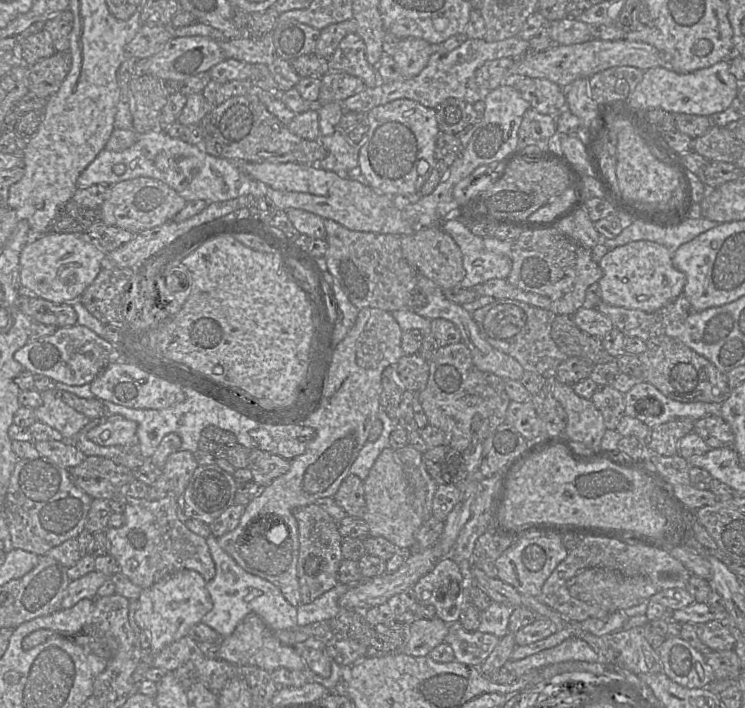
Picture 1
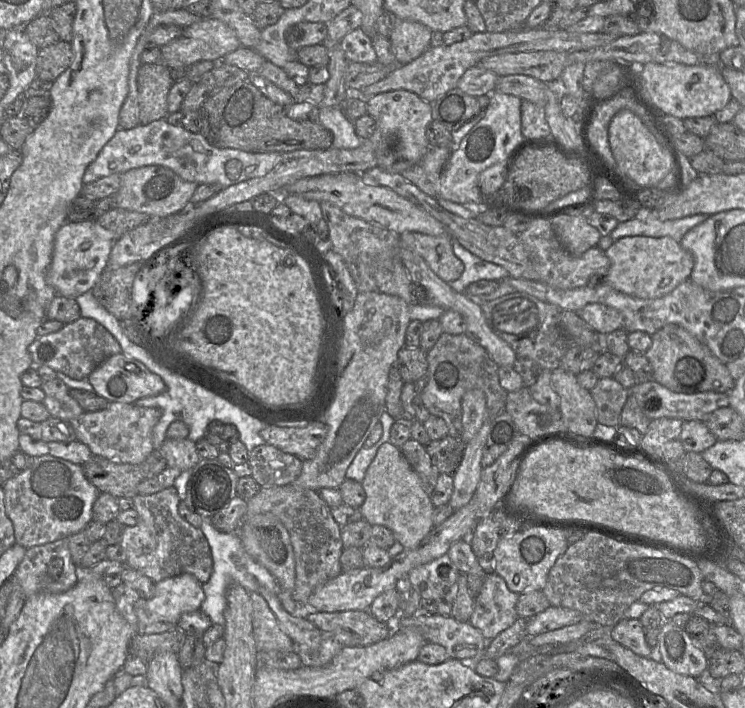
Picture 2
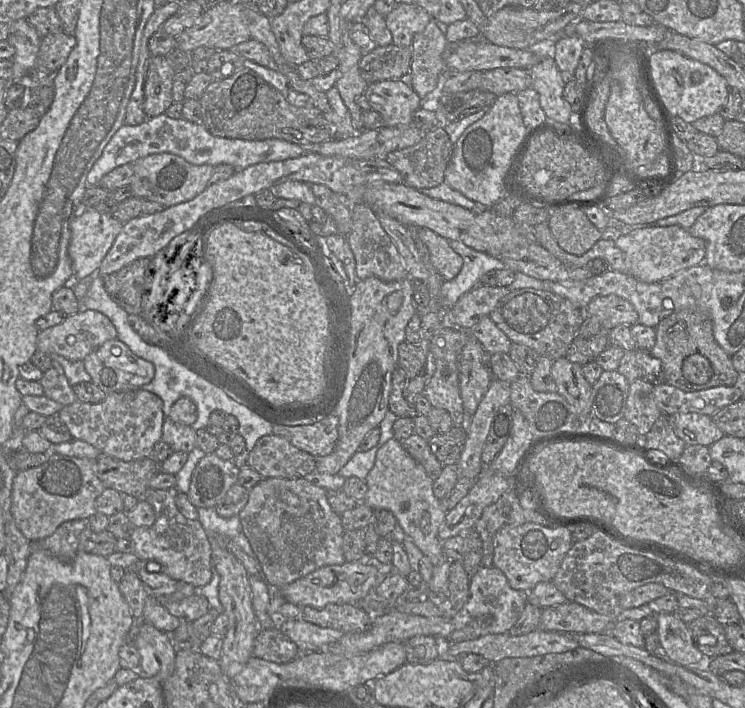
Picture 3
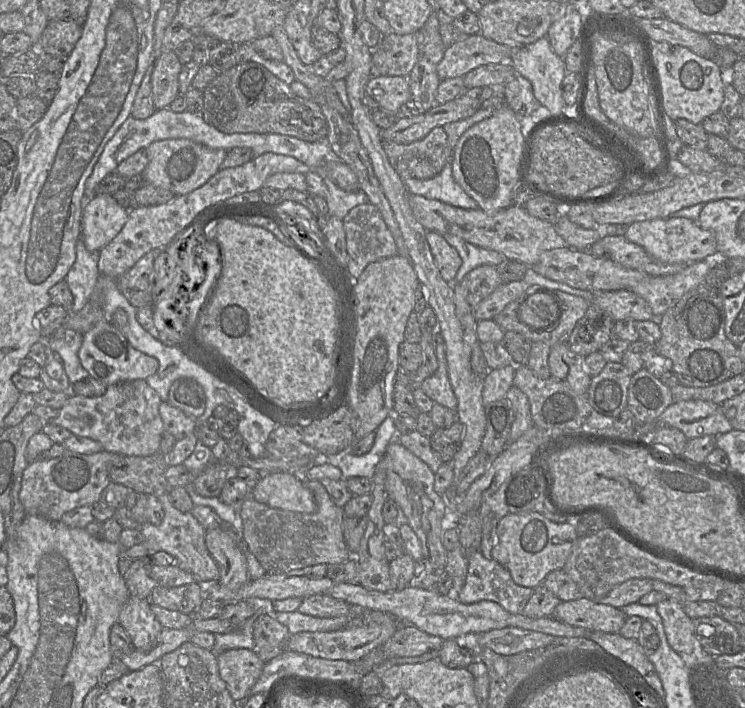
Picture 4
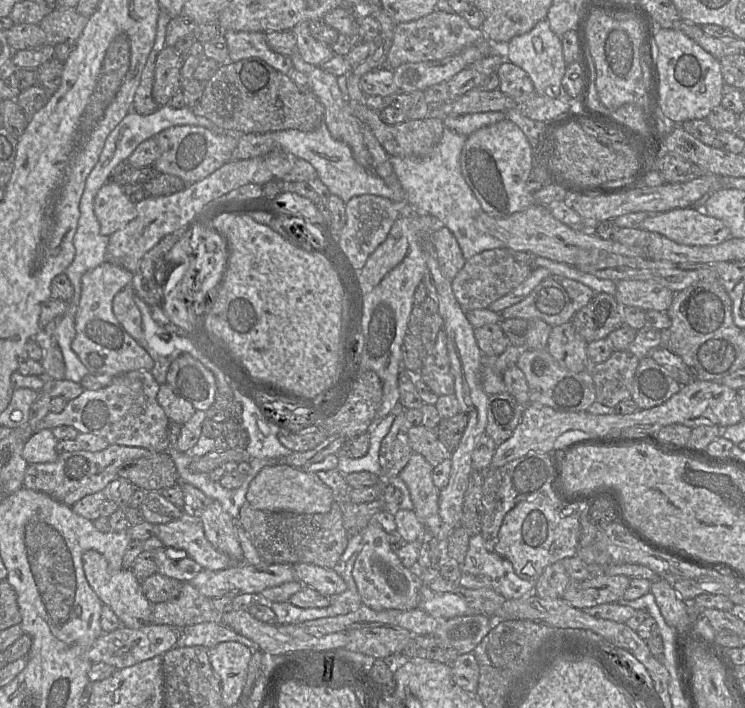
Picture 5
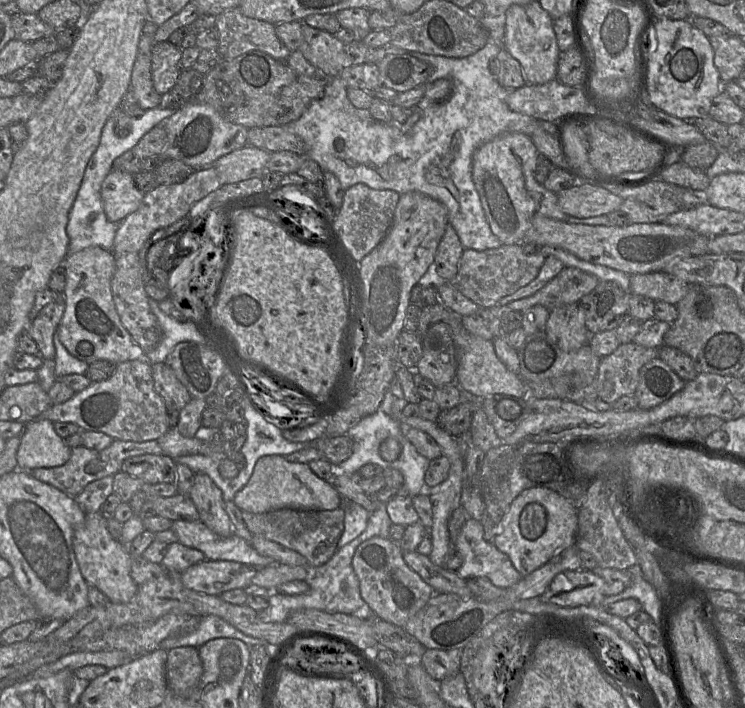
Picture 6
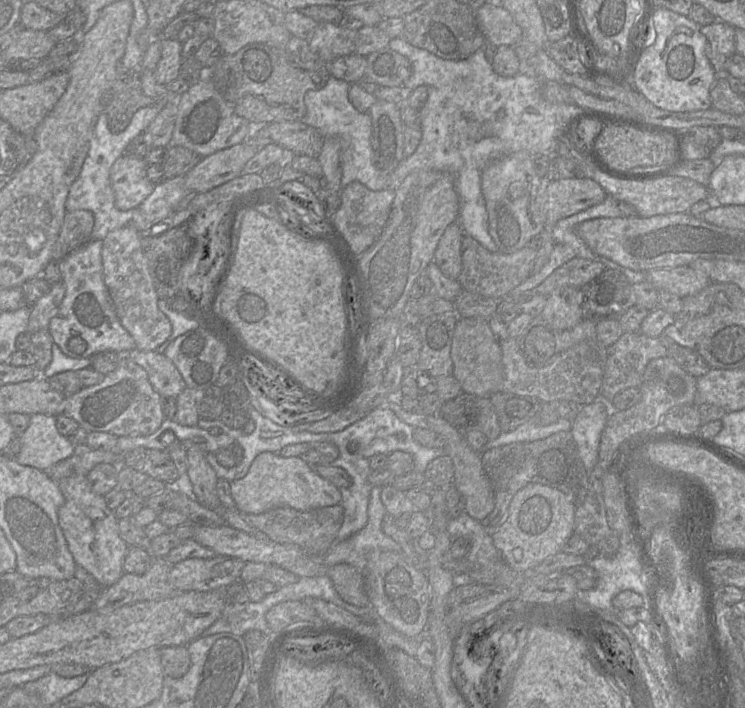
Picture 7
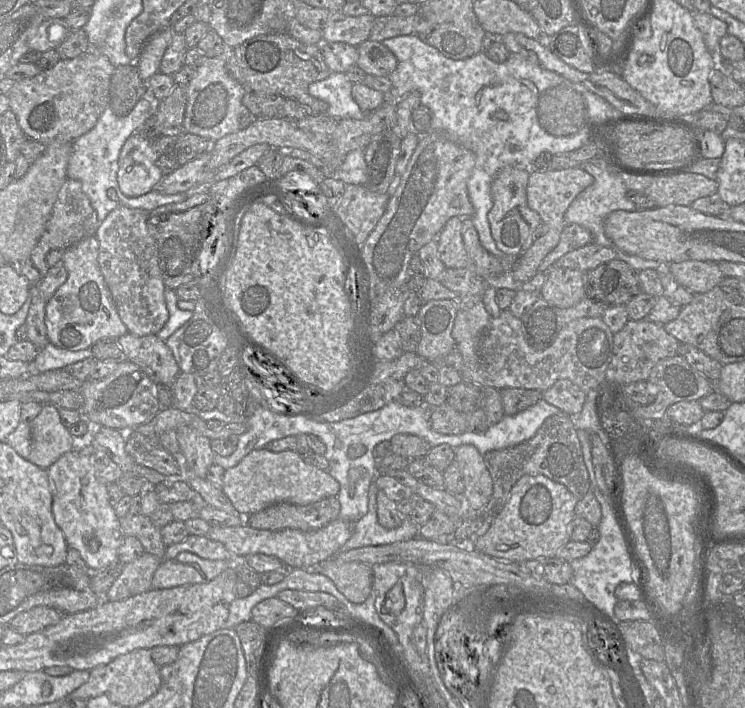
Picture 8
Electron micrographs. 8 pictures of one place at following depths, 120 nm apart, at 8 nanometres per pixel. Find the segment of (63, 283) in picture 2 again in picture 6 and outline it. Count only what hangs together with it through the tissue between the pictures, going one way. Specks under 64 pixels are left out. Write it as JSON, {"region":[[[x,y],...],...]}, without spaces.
{"region":[[[111,170],[101,186],[101,198],[107,219],[121,223],[127,216],[138,210],[145,194],[135,185],[134,176]]]}

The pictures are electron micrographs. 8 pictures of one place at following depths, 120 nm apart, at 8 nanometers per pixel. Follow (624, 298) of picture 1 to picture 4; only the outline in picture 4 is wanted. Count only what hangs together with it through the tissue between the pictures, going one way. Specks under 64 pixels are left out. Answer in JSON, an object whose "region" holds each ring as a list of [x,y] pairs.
{"region":[[[668,217],[634,222],[628,226],[624,235],[654,259],[666,264],[692,264],[704,259],[718,258],[715,234],[701,227],[698,221],[683,217]]]}

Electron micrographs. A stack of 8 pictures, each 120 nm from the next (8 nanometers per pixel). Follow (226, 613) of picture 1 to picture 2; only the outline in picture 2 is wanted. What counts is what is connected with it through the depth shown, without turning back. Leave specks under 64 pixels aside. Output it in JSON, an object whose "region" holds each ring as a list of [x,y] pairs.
{"region":[[[202,517],[202,525],[200,527],[211,548],[213,571],[212,575],[206,583],[202,585],[205,599],[200,610],[206,614],[213,624],[225,626],[224,611],[226,609],[226,591],[231,584],[239,584],[249,593],[253,593],[259,588],[265,588],[274,594],[280,593],[282,590],[271,572],[256,562],[244,549],[241,538],[237,532],[225,533],[216,529],[209,517]]]}

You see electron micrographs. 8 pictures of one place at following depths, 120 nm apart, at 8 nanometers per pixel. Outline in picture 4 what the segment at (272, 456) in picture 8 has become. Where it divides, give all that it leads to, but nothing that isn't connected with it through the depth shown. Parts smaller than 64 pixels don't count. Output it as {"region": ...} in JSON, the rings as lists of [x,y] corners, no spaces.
{"region":[[[291,472],[260,473],[261,478],[250,487],[250,495],[259,503],[273,508],[311,514],[317,504],[301,477]]]}

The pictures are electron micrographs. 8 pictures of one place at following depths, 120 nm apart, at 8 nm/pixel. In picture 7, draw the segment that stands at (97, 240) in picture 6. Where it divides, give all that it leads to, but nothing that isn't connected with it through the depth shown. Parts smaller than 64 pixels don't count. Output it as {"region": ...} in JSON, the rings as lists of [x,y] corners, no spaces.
{"region":[[[155,106],[140,108],[132,117],[128,127],[120,133],[111,132],[109,128],[109,116],[106,112],[102,112],[99,115],[90,141],[88,154],[79,176],[70,187],[66,200],[66,209],[68,212],[88,210],[94,214],[95,224],[91,234],[92,240],[104,240],[110,232],[131,223],[135,215],[135,208],[128,211],[121,211],[116,207],[115,195],[110,180],[110,170],[118,157],[125,152],[131,140],[147,129],[161,109]]]}

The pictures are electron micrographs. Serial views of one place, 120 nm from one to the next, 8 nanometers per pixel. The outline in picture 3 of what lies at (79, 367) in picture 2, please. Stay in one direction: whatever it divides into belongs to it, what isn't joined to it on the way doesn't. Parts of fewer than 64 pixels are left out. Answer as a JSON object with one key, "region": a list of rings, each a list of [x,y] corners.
{"region":[[[86,310],[66,316],[60,324],[39,331],[36,346],[47,355],[55,353],[70,361],[83,361],[104,342],[116,337],[116,328],[105,315],[96,310]]]}

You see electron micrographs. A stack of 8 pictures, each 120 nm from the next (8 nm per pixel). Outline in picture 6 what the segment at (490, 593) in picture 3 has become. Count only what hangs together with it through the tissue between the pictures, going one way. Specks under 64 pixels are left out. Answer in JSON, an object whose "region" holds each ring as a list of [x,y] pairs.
{"region":[[[469,518],[455,540],[463,564],[456,571],[461,578],[487,577],[495,586],[508,588],[523,576],[508,555],[484,539],[481,523]]]}

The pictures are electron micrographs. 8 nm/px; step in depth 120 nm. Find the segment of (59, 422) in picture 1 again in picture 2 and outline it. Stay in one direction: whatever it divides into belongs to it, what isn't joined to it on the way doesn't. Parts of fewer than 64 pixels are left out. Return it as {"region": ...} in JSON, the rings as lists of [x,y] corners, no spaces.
{"region":[[[58,377],[43,382],[41,389],[45,394],[43,404],[51,417],[71,421],[85,412],[69,395],[68,386]]]}

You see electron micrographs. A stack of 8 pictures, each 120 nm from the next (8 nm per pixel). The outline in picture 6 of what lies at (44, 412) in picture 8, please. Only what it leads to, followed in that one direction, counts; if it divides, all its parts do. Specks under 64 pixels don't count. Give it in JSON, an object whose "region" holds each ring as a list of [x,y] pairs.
{"region":[[[34,419],[25,424],[16,454],[19,469],[31,471],[62,466],[70,455],[71,448],[56,433],[53,422]]]}

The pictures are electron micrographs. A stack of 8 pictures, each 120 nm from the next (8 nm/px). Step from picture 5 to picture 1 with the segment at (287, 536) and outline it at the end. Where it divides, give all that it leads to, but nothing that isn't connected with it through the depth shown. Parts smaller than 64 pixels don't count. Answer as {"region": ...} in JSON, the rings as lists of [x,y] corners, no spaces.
{"region":[[[315,503],[295,509],[294,516],[299,534],[298,582],[301,604],[306,605],[338,584],[342,536],[334,519]]]}

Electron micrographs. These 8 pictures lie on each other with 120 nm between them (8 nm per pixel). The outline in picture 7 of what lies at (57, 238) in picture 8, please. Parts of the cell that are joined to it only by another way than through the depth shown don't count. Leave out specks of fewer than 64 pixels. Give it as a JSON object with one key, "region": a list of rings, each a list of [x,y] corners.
{"region":[[[67,211],[52,252],[52,258],[64,259],[69,253],[92,240],[94,224],[95,218],[91,211]]]}

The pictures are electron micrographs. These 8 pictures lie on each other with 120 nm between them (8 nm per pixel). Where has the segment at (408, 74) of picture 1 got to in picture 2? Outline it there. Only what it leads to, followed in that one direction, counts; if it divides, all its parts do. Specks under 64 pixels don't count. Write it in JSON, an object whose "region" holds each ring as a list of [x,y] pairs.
{"region":[[[398,20],[389,36],[397,65],[405,65],[421,56],[431,45],[431,33],[419,22]]]}

